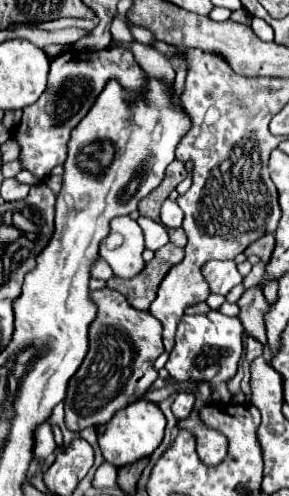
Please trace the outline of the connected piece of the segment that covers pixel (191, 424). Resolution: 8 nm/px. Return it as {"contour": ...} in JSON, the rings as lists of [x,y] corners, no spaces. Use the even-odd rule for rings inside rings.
{"contour":[[[195,408],[189,418],[179,420],[177,426],[195,436],[197,454],[203,464],[215,466],[227,456],[227,438],[219,430],[205,426],[205,422],[199,416],[199,408]]]}

